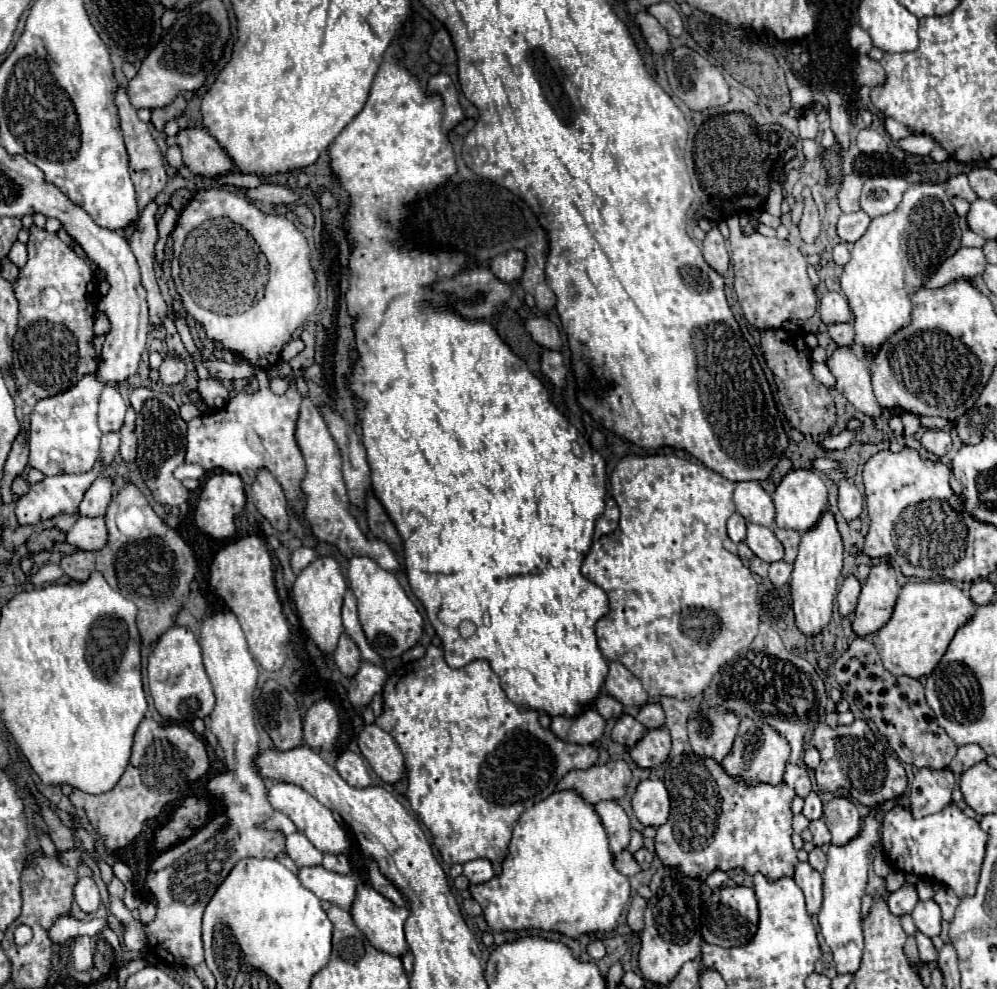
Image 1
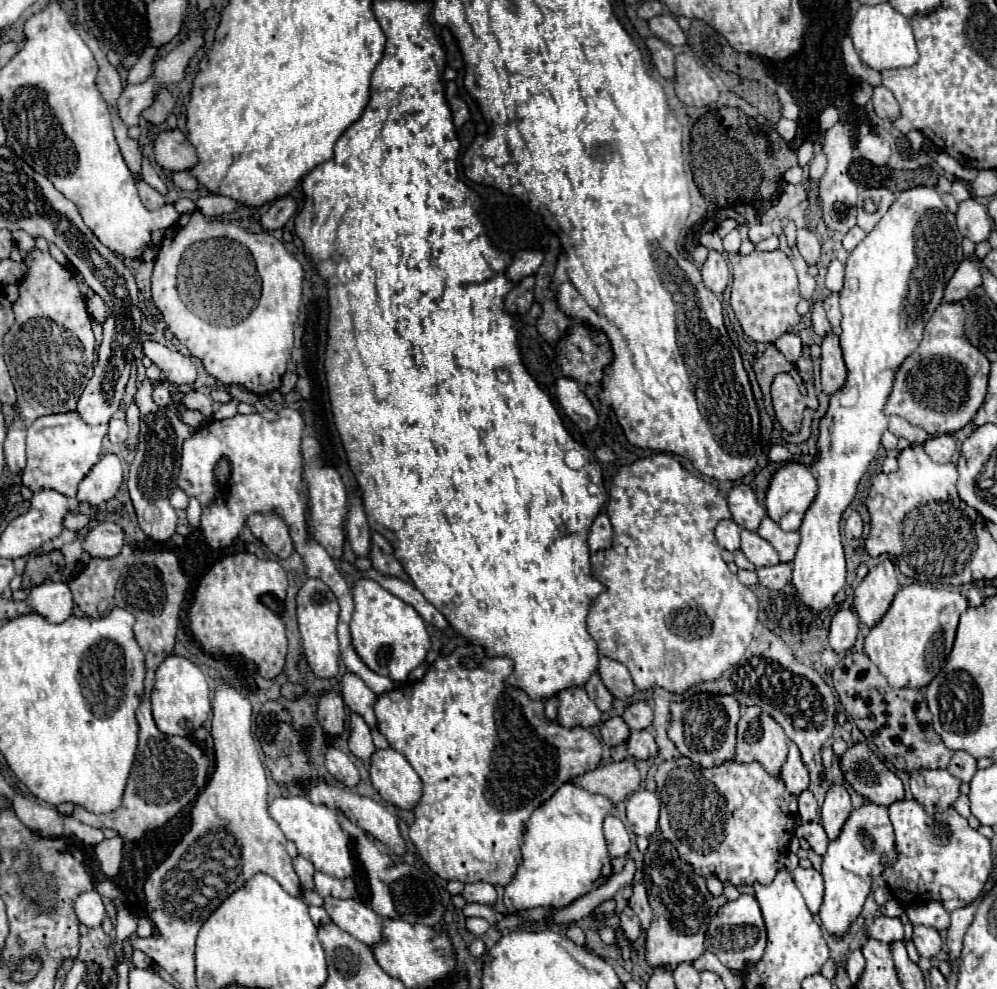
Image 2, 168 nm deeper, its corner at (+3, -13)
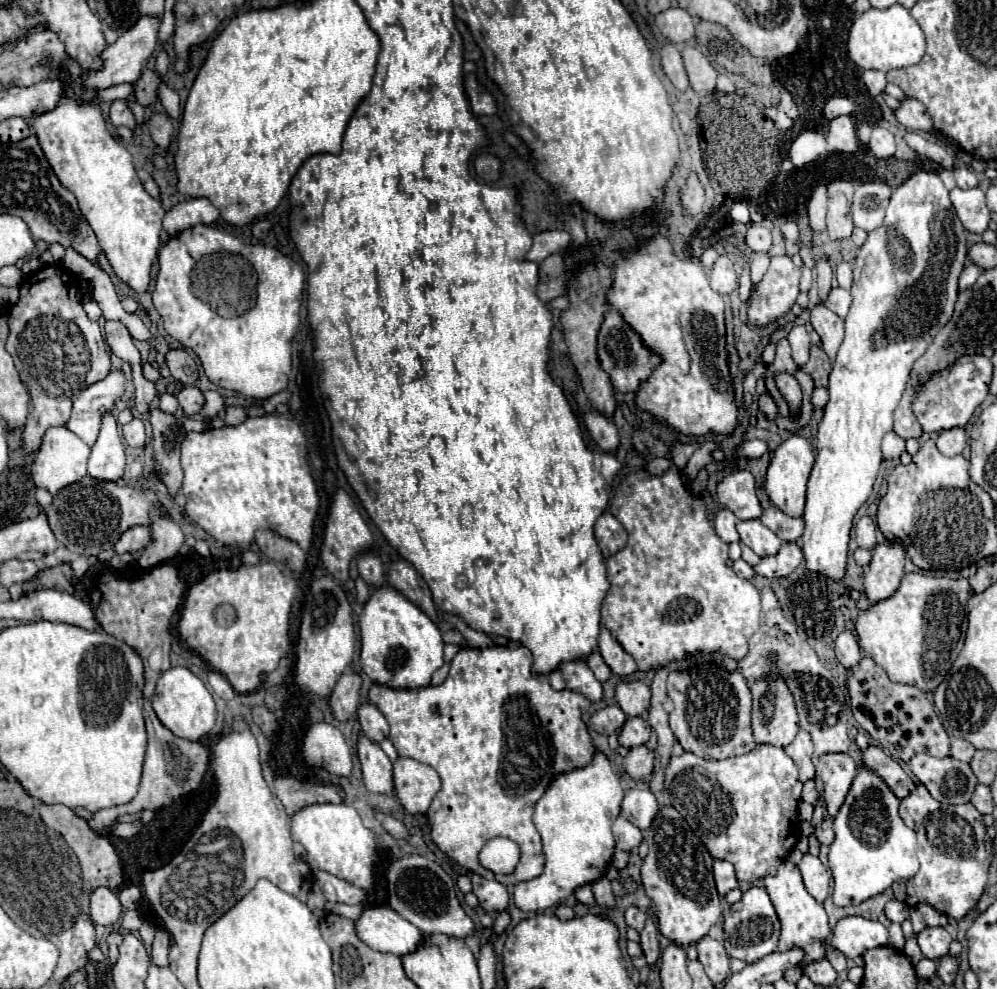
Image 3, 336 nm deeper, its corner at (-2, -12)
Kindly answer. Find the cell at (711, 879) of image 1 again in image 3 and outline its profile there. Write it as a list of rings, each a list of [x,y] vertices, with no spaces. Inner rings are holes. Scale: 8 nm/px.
[[[714,859],[714,881],[716,881],[716,889],[720,893],[720,897],[724,897],[728,891],[738,887],[738,879],[736,879],[736,871],[734,865],[724,861],[724,859]]]

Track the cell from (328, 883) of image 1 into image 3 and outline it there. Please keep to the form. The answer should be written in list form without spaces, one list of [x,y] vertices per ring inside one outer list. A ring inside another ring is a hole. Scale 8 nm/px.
[[[390,907],[366,909],[356,921],[356,931],[374,951],[392,953],[398,957],[414,953],[428,939],[426,931],[412,925]]]

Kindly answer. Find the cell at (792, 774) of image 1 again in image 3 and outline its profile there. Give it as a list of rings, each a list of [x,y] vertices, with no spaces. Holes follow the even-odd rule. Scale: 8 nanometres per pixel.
[[[804,729],[798,731],[796,739],[784,747],[784,751],[794,759],[798,771],[800,771],[800,781],[808,781],[814,777],[814,763],[812,763],[812,739],[808,737],[808,733],[804,733]]]

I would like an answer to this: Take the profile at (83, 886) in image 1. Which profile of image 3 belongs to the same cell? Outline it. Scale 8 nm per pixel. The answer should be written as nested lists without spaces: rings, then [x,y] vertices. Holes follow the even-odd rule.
[[[98,887],[90,897],[90,915],[98,925],[114,925],[122,915],[122,905],[116,891],[108,887]]]

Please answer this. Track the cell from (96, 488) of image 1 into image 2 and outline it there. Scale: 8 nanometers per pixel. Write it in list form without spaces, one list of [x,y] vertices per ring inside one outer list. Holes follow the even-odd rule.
[[[103,454],[101,460],[91,468],[91,472],[83,478],[77,492],[79,504],[89,504],[99,510],[107,500],[111,500],[123,482],[121,462],[115,454]]]

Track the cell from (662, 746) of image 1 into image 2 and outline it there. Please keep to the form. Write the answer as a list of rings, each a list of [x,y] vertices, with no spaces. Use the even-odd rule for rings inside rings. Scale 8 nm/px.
[[[639,730],[639,732],[631,732],[629,740],[627,740],[627,752],[635,758],[635,760],[649,760],[655,758],[659,754],[659,746],[655,742],[655,736],[651,730]]]

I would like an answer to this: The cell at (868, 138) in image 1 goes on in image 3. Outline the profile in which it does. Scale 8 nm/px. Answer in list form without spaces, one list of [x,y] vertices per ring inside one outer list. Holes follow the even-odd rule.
[[[874,127],[872,129],[872,137],[870,137],[870,143],[868,143],[868,149],[880,157],[880,159],[886,159],[886,157],[892,157],[894,151],[896,151],[896,139],[894,135],[884,129],[884,127]]]

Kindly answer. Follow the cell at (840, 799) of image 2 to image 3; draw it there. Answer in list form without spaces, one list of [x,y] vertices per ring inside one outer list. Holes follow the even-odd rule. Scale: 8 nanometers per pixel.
[[[824,753],[824,757],[818,759],[816,769],[824,783],[826,809],[834,817],[850,791],[856,775],[856,763],[848,753]]]

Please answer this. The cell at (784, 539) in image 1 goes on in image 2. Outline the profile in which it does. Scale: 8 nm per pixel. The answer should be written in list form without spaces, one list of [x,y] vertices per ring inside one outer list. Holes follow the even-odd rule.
[[[765,518],[757,534],[777,550],[781,562],[793,562],[799,546],[799,532],[783,532],[771,518]]]

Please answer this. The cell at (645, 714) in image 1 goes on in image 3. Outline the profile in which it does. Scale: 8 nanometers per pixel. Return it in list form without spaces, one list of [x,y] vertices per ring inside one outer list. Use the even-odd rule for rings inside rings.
[[[646,679],[620,681],[614,689],[614,697],[626,715],[644,715],[650,705],[650,687]]]

